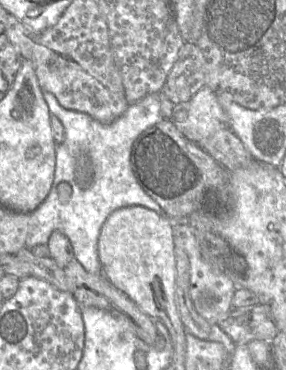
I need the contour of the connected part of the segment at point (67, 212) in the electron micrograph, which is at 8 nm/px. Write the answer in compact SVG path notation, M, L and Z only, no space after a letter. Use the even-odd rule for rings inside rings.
M43 91L43 94L51 114L56 115L63 124L64 139L56 144L55 173L51 190L46 199L30 213L26 247L33 248L37 245L47 245L52 232L55 230L61 231L67 236L72 245L74 256L81 266L92 275L102 275L98 240L102 226L108 216L117 209L133 206L142 206L159 215L163 213L162 208L146 193L139 183L131 156L133 144L138 136L165 119L161 111L160 97L158 94L150 94L142 100L129 105L128 109L113 122L104 124L85 112L65 108L51 92ZM82 157L89 158L94 169L93 183L86 188L78 184L76 175L78 162Z

